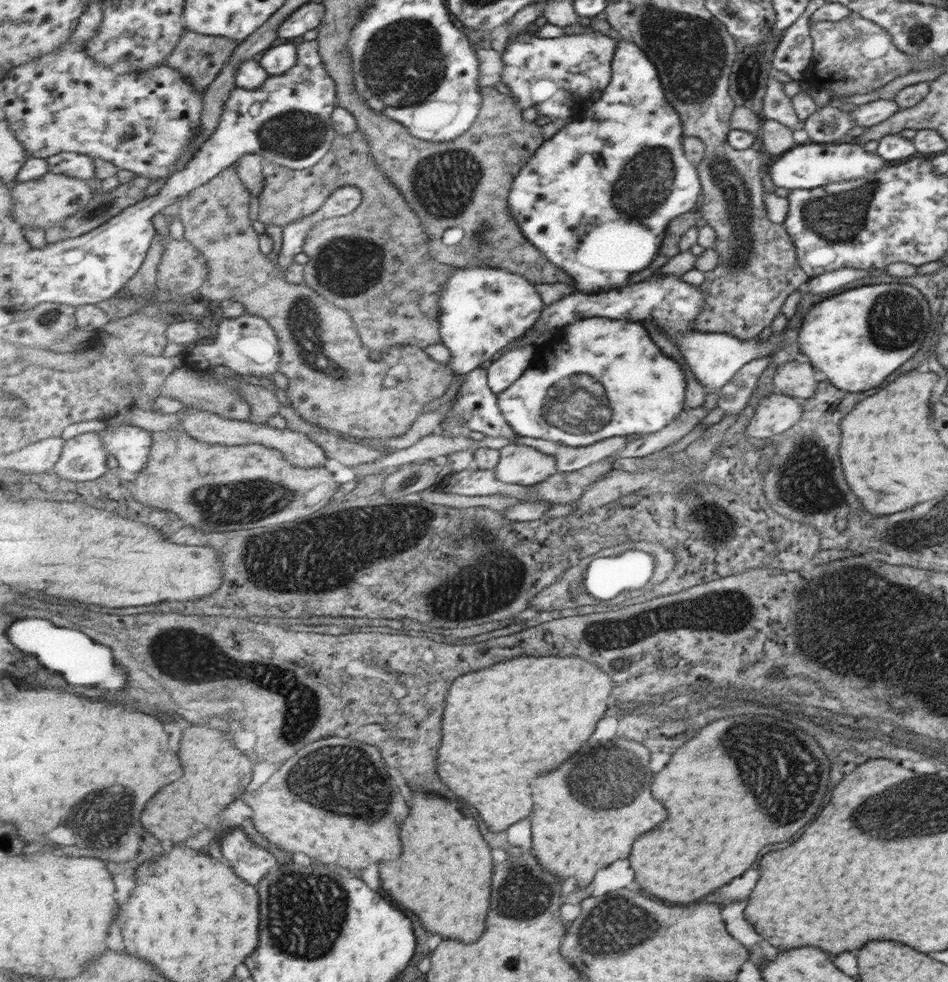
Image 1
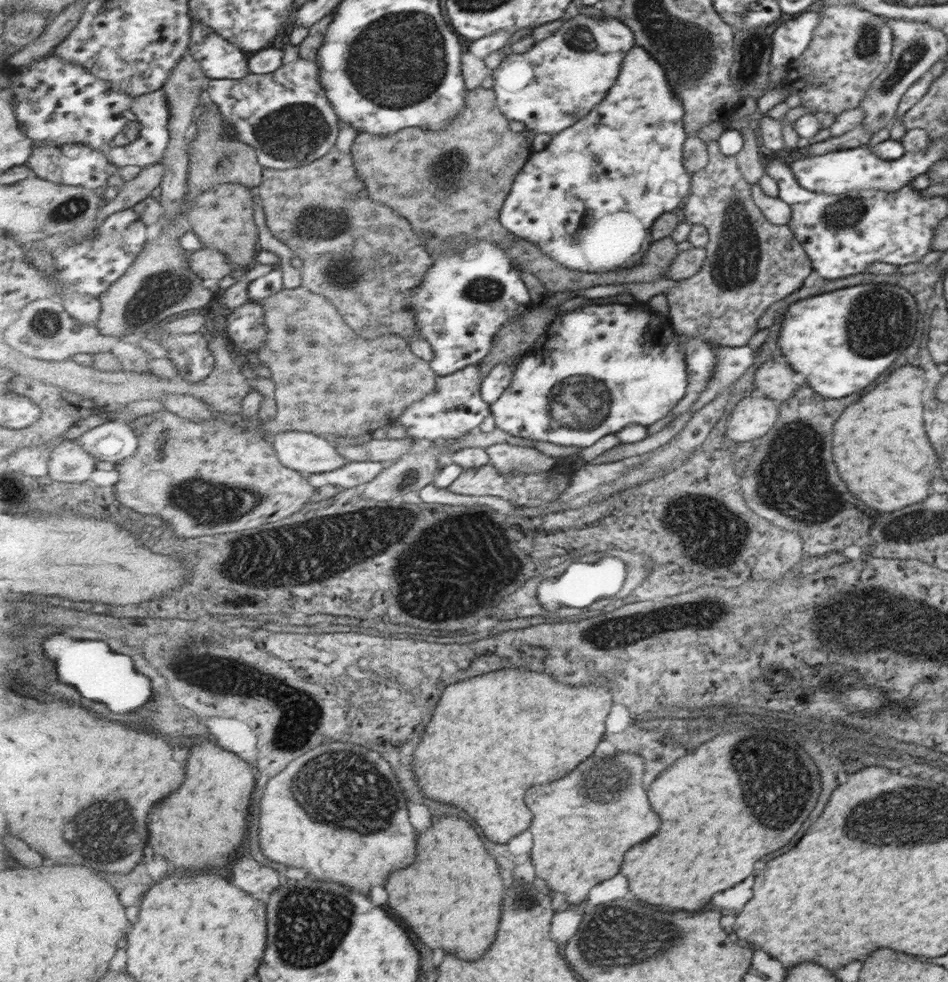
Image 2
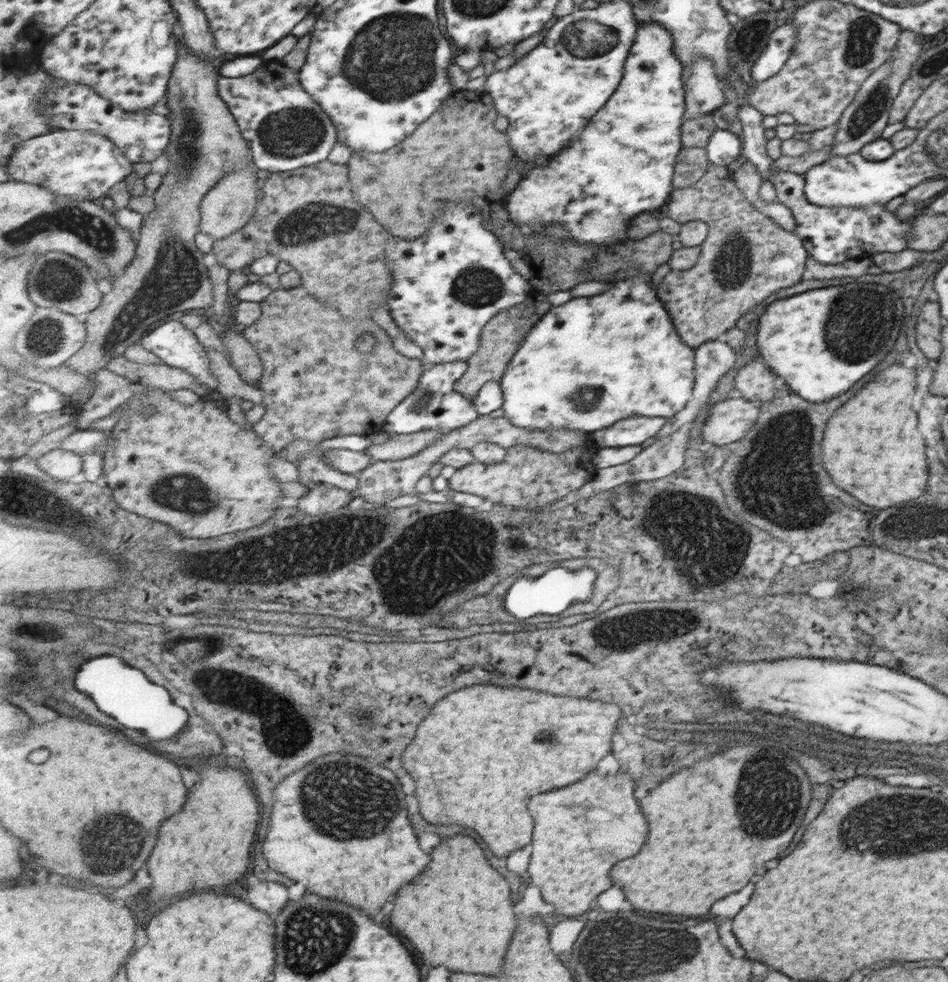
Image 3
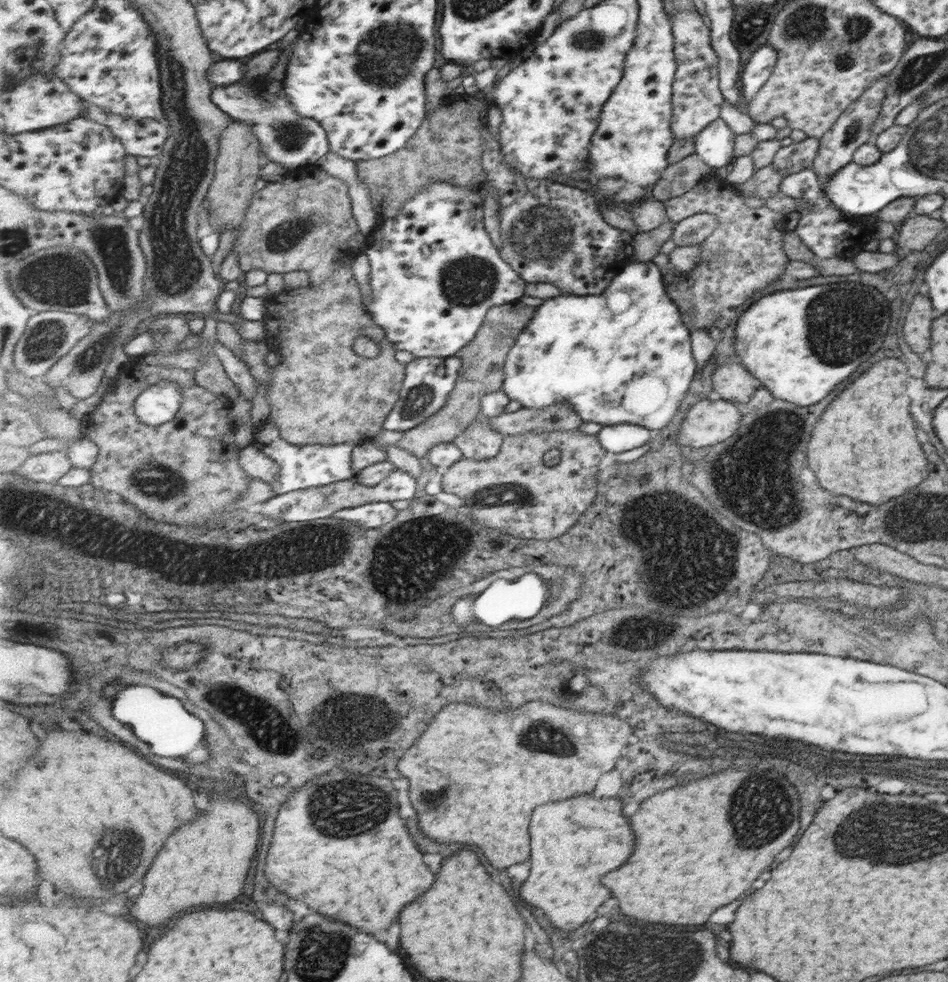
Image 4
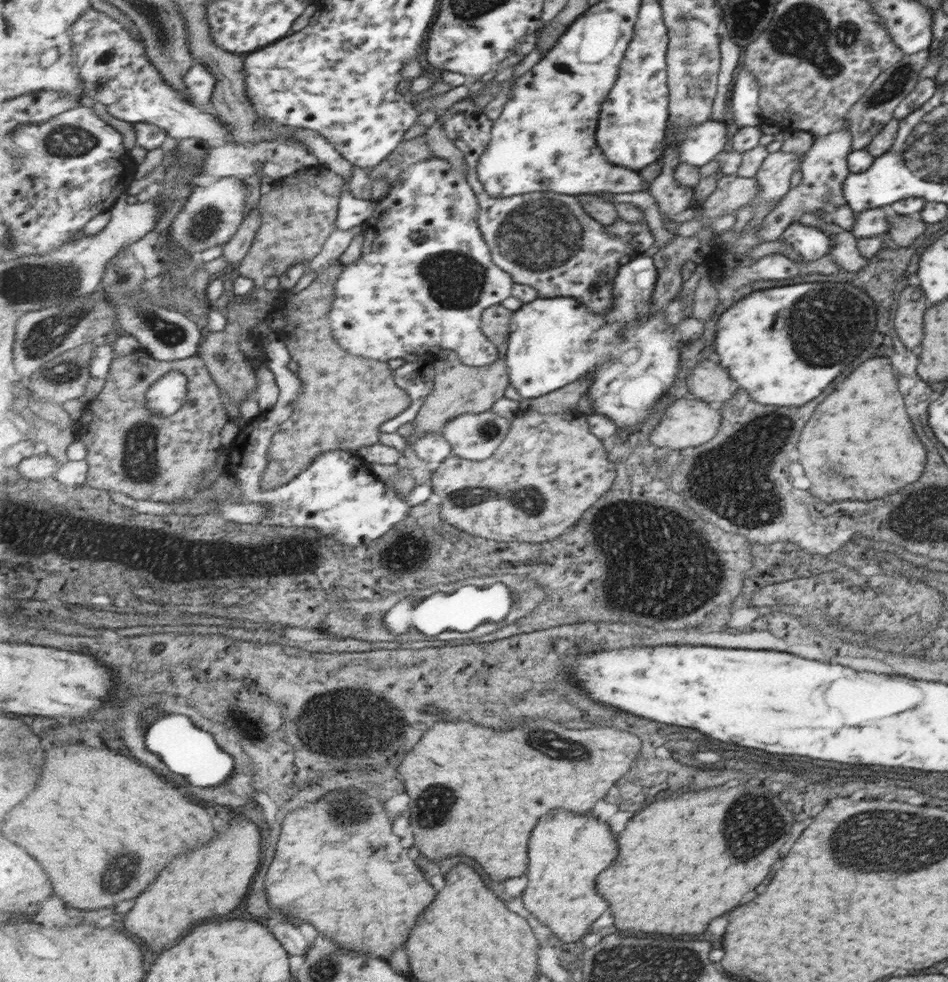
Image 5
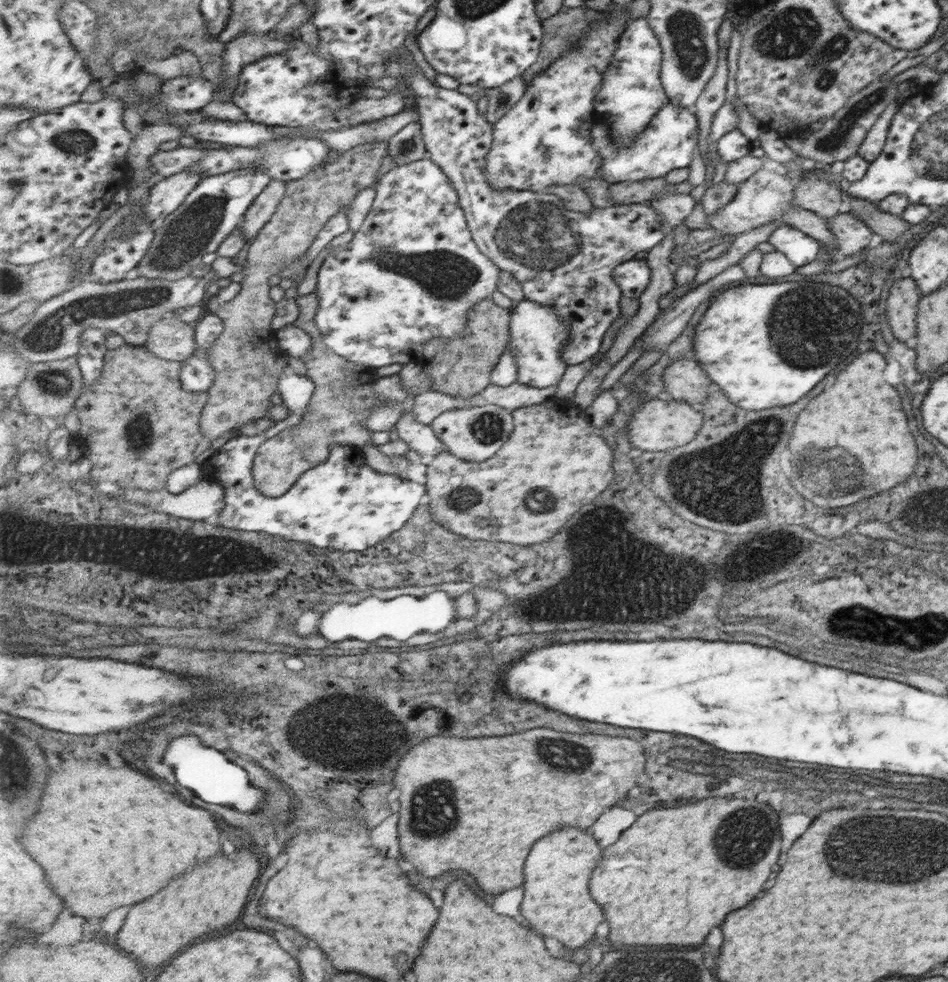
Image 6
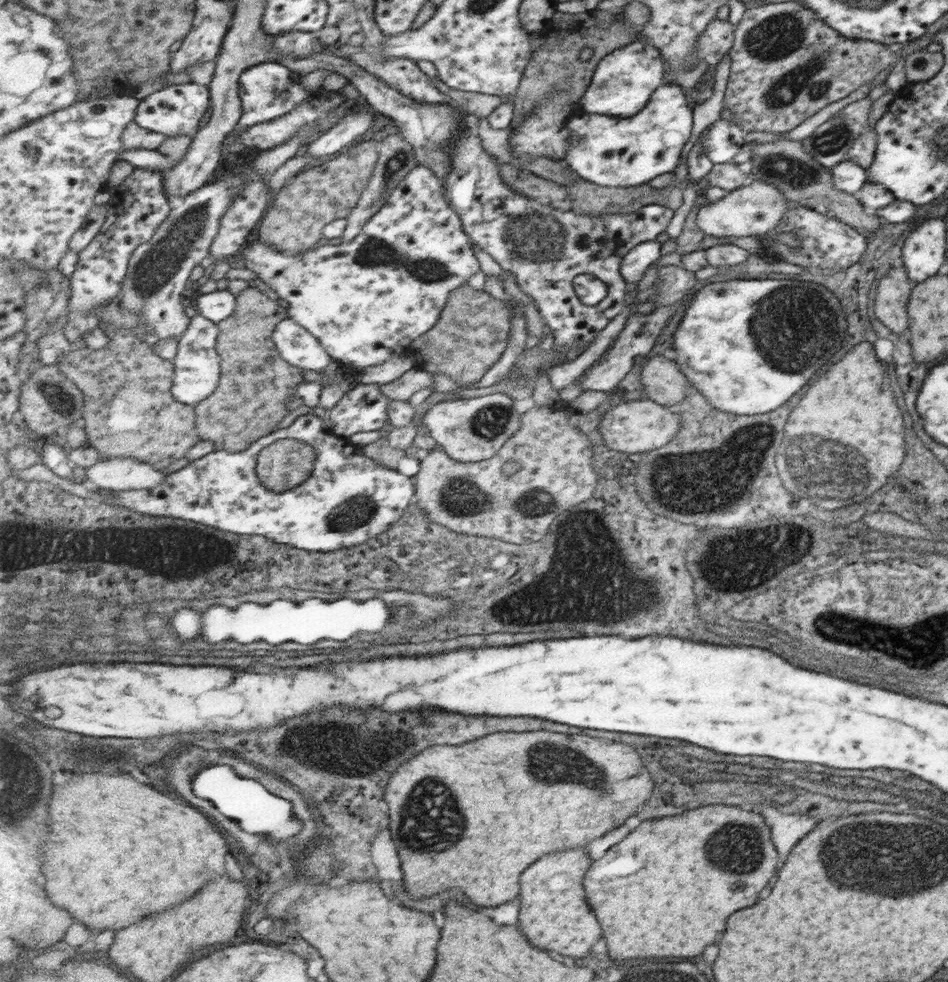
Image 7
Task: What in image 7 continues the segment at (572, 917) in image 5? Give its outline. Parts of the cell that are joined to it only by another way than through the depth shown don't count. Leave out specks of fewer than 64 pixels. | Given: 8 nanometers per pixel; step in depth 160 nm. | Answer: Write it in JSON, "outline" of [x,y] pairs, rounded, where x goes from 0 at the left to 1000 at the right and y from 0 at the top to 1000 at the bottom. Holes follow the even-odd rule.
{"outline":[[[611,864],[611,866],[598,866],[598,868],[588,868],[571,874],[552,890],[552,923],[550,923],[550,933],[547,939],[552,947],[556,947],[556,955],[564,959],[564,963],[573,967],[581,967],[588,971],[604,971],[609,976],[617,974],[623,969],[623,965],[634,957],[636,947],[634,941],[623,927],[619,919],[619,910],[615,904],[615,894],[623,882],[621,870]],[[604,884],[609,888],[604,888]],[[615,884],[615,888],[613,888]],[[619,884],[619,886],[617,886]],[[602,892],[602,894],[600,894]],[[602,896],[602,900],[600,900]],[[607,896],[607,900],[604,900]],[[604,902],[609,902],[604,906]]]}

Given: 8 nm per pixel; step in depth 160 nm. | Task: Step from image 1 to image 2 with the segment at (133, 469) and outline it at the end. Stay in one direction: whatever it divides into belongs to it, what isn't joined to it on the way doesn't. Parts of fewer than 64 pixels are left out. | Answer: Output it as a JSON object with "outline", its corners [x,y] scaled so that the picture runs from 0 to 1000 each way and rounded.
{"outline":[[[119,429],[101,434],[81,448],[102,469],[127,471],[147,458],[147,447],[136,431]]]}

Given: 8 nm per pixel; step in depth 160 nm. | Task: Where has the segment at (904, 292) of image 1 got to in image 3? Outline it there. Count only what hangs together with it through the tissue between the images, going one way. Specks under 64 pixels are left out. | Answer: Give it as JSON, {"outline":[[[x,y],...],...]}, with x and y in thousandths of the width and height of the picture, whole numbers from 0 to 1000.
{"outline":[[[891,287],[889,290],[879,290],[876,292],[868,292],[865,294],[858,294],[841,299],[841,301],[834,301],[834,303],[827,303],[816,305],[813,310],[808,312],[805,319],[800,322],[797,335],[795,338],[796,352],[800,356],[799,367],[803,367],[810,375],[822,385],[827,387],[828,394],[836,401],[844,403],[851,409],[870,409],[891,397],[896,397],[906,385],[910,385],[942,352],[946,340],[948,340],[948,334],[950,334],[950,326],[953,326],[953,311],[948,301],[938,293],[921,288],[900,288]]]}

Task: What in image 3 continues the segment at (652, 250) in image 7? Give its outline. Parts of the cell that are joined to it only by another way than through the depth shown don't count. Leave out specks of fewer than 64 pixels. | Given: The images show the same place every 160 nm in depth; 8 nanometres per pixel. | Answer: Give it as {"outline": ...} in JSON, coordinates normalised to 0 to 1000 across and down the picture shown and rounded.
{"outline":[[[670,278],[669,282],[658,283],[655,287],[641,289],[641,294],[624,302],[607,302],[597,309],[581,313],[581,316],[556,339],[555,346],[539,366],[538,373],[527,388],[532,399],[531,418],[533,424],[545,435],[560,438],[604,437],[612,441],[626,442],[629,438],[642,436],[653,428],[659,428],[668,423],[687,426],[706,426],[716,420],[731,403],[732,395],[732,355],[719,348],[718,342],[712,337],[706,320],[693,303],[692,293],[689,293],[687,278]]]}

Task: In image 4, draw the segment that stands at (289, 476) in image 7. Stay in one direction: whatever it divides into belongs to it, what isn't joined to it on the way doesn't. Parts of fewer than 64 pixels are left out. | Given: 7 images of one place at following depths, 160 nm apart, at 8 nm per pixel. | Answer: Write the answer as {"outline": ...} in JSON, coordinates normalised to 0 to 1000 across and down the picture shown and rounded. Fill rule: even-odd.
{"outline":[[[325,289],[282,302],[282,318],[275,324],[280,331],[277,344],[286,357],[295,362],[293,371],[286,375],[288,385],[282,391],[278,406],[284,412],[283,431],[294,434],[297,445],[312,454],[350,454],[364,450],[377,454],[405,437],[408,424],[424,404],[429,371],[419,368],[418,354],[408,344],[407,336],[396,330],[391,319],[384,315],[383,295],[379,294],[379,314],[374,310],[349,308],[347,301],[334,293],[336,291]],[[379,342],[398,348],[400,363],[383,365],[377,360],[372,352]],[[344,360],[349,371],[368,373],[372,381],[351,381],[351,387],[345,387]]]}

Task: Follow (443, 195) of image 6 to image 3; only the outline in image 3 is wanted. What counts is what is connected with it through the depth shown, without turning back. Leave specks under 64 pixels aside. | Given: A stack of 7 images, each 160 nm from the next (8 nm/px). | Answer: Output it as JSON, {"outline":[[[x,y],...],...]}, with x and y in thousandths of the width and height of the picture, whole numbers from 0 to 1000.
{"outline":[[[475,206],[466,212],[466,217],[460,219],[460,225],[456,227],[455,234],[450,238],[438,239],[436,241],[424,241],[414,238],[412,244],[408,247],[408,267],[412,268],[414,278],[417,280],[416,293],[411,297],[411,307],[408,315],[415,324],[418,332],[426,338],[426,340],[442,352],[448,360],[448,369],[466,372],[467,370],[477,370],[482,368],[493,368],[504,358],[507,352],[508,336],[524,322],[530,316],[538,315],[540,312],[550,311],[555,307],[558,299],[563,294],[562,286],[552,283],[545,275],[541,273],[539,265],[531,259],[531,246],[522,236],[519,236],[512,228],[509,218],[502,209],[489,206]]]}

